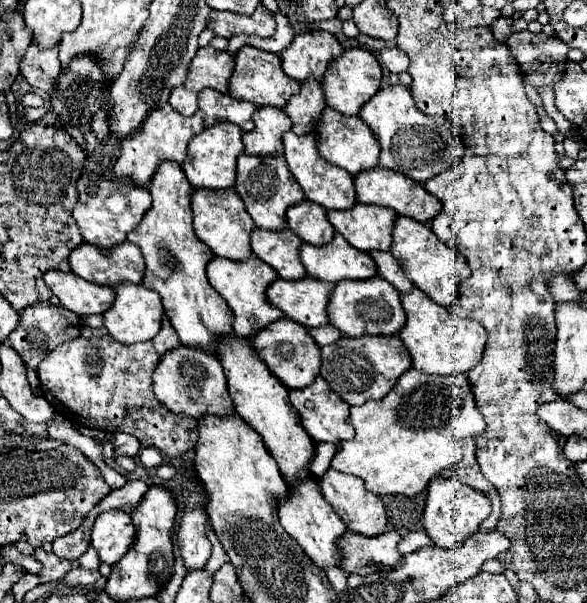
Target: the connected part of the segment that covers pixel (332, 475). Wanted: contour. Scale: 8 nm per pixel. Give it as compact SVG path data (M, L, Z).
M329 469L323 477L319 477L319 485L321 485L325 499L333 505L335 513L345 521L347 531L361 533L367 537L377 537L377 535L385 533L385 525L387 525L385 505L383 505L381 497L377 497L365 489L365 485L359 477L351 477L351 475Z

